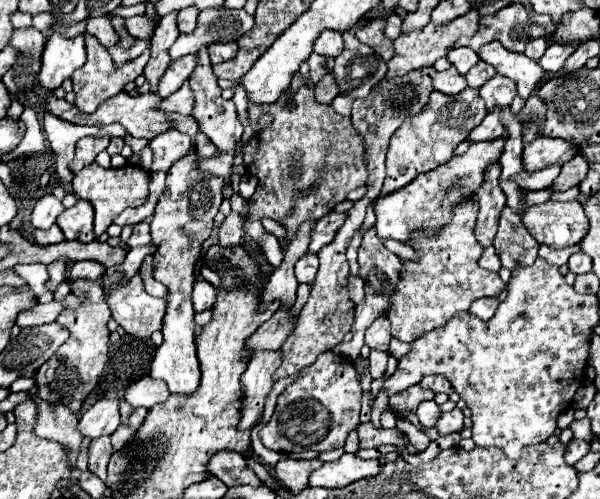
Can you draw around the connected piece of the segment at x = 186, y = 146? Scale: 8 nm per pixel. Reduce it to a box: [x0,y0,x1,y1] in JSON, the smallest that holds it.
[150,130,192,172]

